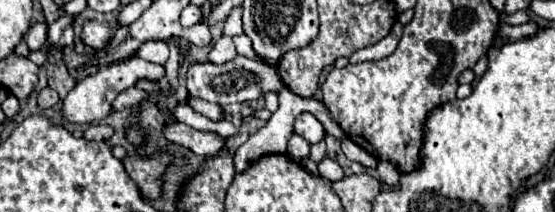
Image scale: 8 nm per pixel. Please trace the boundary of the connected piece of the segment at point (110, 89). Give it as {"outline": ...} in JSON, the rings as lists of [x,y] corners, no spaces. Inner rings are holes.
{"outline":[[[139,57],[125,59],[125,61],[121,61],[117,65],[111,65],[111,67],[99,67],[97,73],[87,75],[83,81],[79,81],[73,87],[73,91],[69,91],[69,95],[63,99],[63,107],[61,107],[63,119],[69,121],[69,123],[77,123],[77,125],[99,121],[99,119],[107,117],[111,113],[113,99],[123,89],[133,87],[137,79],[163,79],[163,77],[165,77],[165,67],[163,65],[155,65],[155,63],[143,61]]]}

